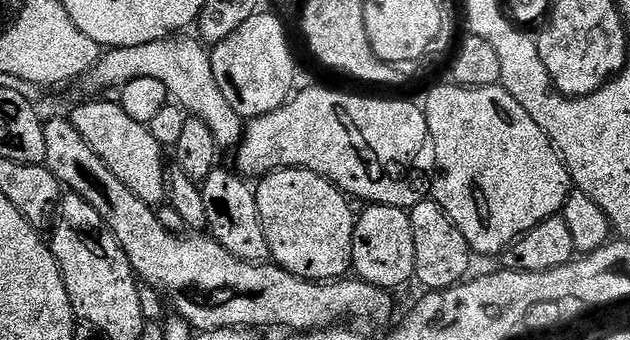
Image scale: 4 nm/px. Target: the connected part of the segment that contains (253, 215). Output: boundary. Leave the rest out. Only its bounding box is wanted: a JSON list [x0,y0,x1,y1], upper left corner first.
[202,167,272,265]

